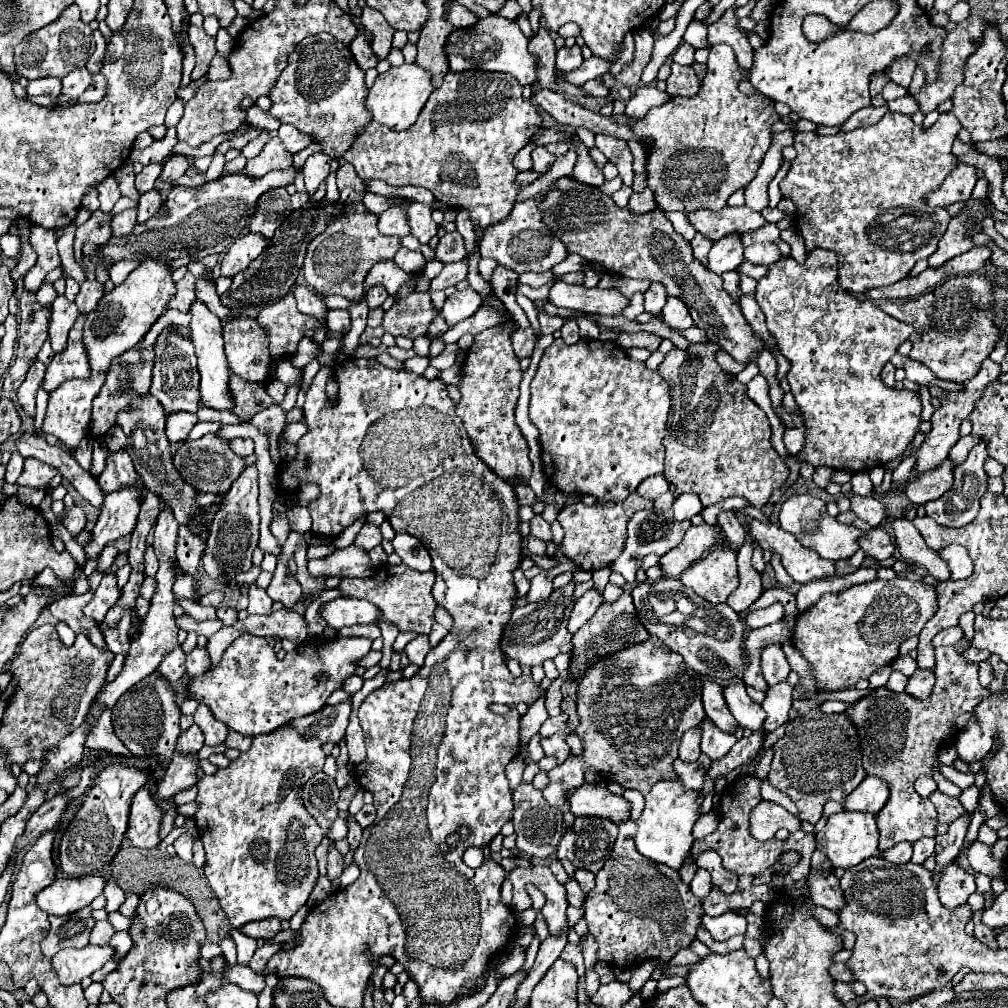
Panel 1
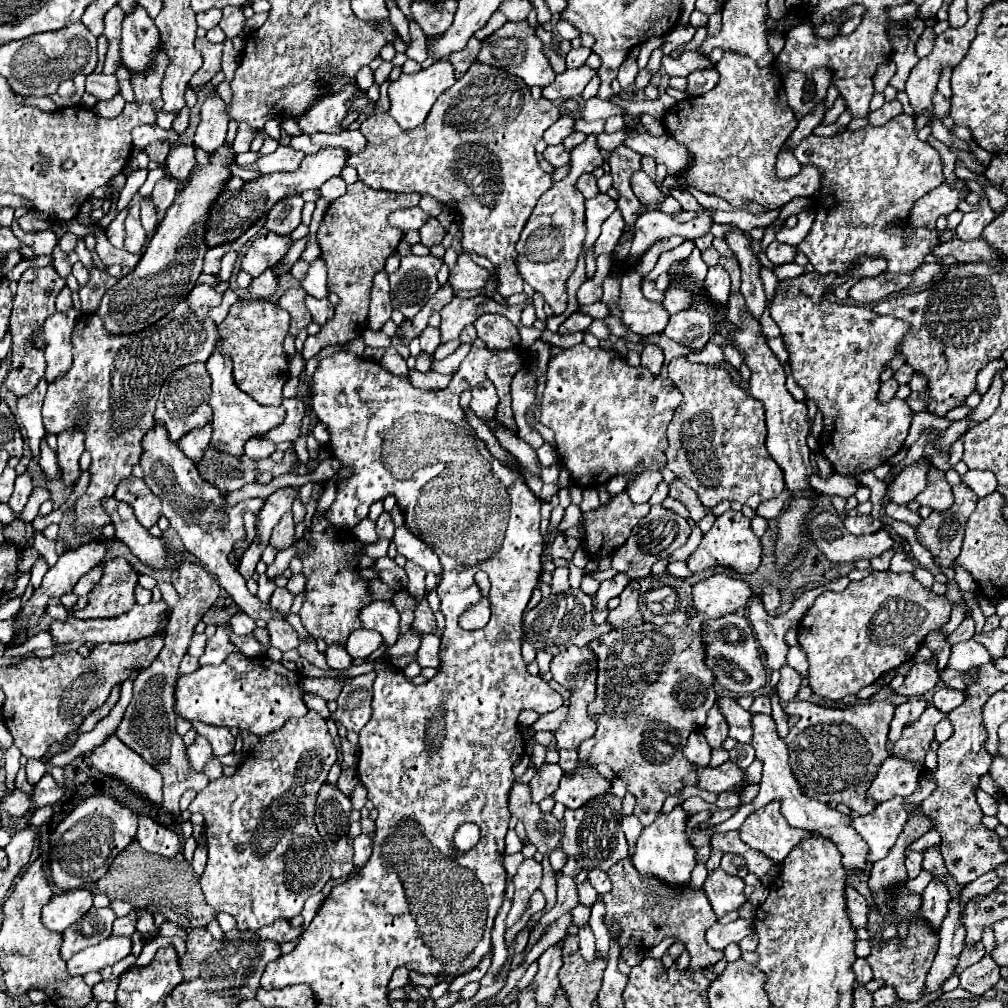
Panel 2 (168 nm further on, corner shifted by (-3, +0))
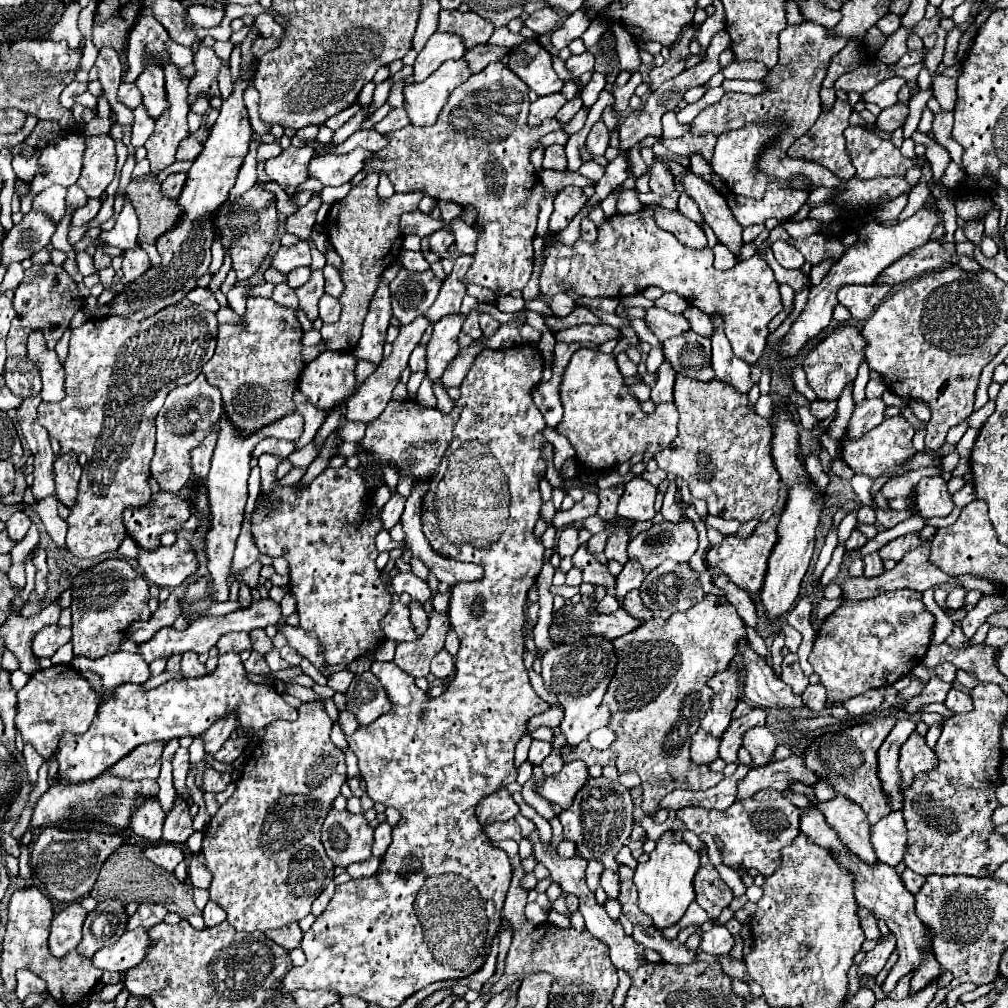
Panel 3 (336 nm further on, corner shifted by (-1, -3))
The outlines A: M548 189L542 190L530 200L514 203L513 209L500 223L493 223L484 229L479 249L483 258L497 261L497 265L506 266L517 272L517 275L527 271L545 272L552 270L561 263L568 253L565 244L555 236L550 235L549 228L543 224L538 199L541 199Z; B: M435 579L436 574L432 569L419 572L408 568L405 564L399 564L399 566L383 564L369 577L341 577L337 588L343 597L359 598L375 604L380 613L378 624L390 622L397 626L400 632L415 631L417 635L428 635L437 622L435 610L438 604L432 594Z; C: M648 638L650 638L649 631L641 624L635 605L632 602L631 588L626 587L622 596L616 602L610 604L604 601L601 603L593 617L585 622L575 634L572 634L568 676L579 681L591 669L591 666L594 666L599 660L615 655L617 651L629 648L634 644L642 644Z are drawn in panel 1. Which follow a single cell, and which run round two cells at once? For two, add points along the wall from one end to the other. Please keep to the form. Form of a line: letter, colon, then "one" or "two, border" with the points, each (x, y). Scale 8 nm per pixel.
A: one
B: one
C: one

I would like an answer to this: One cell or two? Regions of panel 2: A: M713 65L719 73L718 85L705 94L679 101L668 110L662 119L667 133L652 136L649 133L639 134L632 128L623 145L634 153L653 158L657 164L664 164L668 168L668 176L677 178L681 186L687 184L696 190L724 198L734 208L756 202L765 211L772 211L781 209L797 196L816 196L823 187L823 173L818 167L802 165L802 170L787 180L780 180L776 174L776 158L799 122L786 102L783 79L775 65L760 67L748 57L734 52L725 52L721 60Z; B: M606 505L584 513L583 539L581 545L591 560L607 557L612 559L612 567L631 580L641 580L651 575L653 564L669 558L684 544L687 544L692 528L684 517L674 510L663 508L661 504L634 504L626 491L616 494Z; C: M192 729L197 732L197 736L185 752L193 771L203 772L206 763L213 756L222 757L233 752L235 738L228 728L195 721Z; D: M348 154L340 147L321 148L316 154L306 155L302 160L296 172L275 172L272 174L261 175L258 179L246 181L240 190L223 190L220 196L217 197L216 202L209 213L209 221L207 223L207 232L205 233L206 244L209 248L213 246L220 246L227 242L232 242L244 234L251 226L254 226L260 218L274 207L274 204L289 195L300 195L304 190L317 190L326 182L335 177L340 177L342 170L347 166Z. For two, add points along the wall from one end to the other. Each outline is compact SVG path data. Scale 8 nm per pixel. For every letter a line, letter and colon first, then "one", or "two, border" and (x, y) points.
A: two, border (666, 133), (679, 141), (692, 155), (691, 163), (676, 177)
B: two, border (651, 506), (631, 530), (627, 539), (611, 556)
C: two, border (197, 735), (203, 735), (207, 739), (211, 745), (213, 755)
D: one

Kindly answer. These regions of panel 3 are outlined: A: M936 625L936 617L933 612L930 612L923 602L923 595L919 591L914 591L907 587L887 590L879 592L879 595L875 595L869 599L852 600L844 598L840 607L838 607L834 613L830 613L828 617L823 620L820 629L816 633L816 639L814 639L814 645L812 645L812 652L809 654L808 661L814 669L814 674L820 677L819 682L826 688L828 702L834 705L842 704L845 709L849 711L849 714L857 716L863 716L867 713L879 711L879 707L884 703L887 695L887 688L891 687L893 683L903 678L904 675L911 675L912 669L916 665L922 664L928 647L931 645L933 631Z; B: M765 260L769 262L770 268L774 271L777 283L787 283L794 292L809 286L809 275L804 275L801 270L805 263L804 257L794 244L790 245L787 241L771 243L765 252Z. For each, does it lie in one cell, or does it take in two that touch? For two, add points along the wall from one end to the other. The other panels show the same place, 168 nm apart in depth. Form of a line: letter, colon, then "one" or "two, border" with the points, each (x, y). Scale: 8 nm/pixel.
A: two, border (886, 688), (884, 686), (870, 688), (852, 696), (842, 704)
B: two, border (770, 247), (773, 257), (779, 264), (785, 268), (800, 270)

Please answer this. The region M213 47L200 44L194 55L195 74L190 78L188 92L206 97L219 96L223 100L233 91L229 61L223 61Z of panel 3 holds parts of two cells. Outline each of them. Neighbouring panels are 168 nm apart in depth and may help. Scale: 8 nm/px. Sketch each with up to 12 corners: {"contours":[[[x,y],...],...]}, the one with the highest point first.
{"contours":[[[200,44],[193,59],[189,94],[219,96],[223,59]],[[229,61],[222,62],[218,81],[219,97],[225,100],[234,88]]]}

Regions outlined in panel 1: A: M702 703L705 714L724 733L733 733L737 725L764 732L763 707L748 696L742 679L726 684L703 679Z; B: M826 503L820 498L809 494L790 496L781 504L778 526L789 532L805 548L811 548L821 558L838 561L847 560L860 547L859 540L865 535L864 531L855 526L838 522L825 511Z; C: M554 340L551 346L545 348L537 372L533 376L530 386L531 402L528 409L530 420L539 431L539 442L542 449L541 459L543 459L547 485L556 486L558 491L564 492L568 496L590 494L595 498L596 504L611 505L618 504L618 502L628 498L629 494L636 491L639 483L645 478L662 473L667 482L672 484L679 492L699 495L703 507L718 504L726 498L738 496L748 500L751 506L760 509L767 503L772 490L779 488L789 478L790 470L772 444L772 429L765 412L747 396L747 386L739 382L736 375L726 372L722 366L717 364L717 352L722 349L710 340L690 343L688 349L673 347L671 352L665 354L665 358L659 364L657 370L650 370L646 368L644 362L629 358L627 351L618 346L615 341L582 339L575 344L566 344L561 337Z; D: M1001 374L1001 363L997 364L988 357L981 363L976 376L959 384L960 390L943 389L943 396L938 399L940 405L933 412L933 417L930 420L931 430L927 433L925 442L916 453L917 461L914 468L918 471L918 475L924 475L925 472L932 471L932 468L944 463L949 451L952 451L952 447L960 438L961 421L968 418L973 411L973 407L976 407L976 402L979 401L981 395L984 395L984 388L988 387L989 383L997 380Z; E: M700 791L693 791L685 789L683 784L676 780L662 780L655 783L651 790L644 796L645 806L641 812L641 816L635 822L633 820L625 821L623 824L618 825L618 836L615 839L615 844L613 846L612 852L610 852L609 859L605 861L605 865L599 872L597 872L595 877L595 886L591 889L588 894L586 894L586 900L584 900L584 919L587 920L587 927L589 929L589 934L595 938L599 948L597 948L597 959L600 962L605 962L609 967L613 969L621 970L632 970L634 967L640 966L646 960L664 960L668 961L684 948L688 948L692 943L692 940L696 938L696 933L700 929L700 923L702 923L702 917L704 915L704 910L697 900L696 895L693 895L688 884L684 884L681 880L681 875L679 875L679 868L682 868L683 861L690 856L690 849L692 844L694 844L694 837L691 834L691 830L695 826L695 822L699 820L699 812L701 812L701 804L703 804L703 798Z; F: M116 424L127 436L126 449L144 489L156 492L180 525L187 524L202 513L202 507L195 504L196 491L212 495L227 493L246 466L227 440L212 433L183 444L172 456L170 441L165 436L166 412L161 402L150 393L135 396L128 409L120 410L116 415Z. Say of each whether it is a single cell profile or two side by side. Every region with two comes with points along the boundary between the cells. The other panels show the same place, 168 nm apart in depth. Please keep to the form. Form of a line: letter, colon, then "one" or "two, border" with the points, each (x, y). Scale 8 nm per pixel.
A: two, border (723, 684), (723, 697), (728, 710), (738, 724)
B: one
C: two, border (658, 370), (669, 384), (670, 401), (665, 434), (661, 440), (664, 451), (663, 472)
D: one
E: two, border (636, 822), (637, 828), (633, 837), (636, 848), (646, 858), (664, 863), (678, 871)
F: two, border (172, 456), (172, 464), (177, 473), (196, 490)

